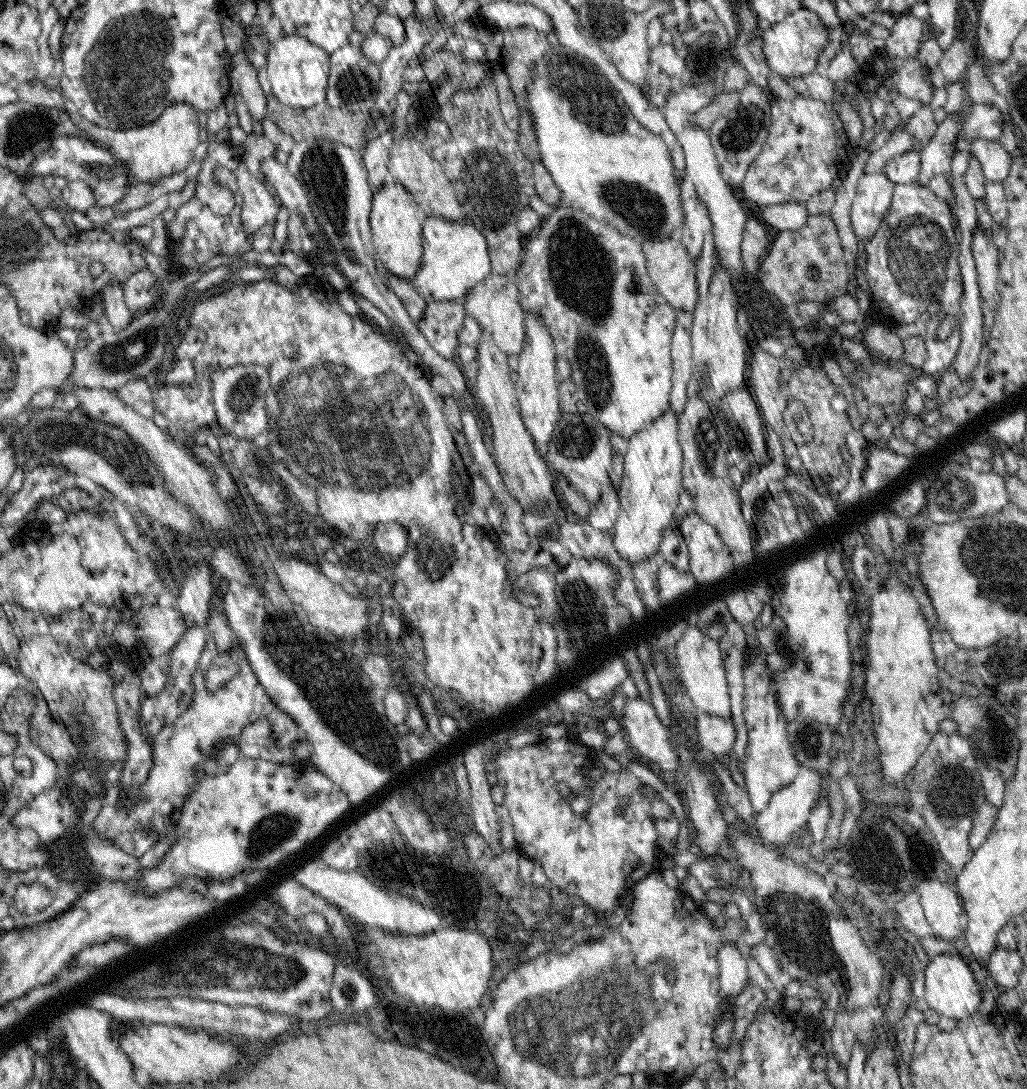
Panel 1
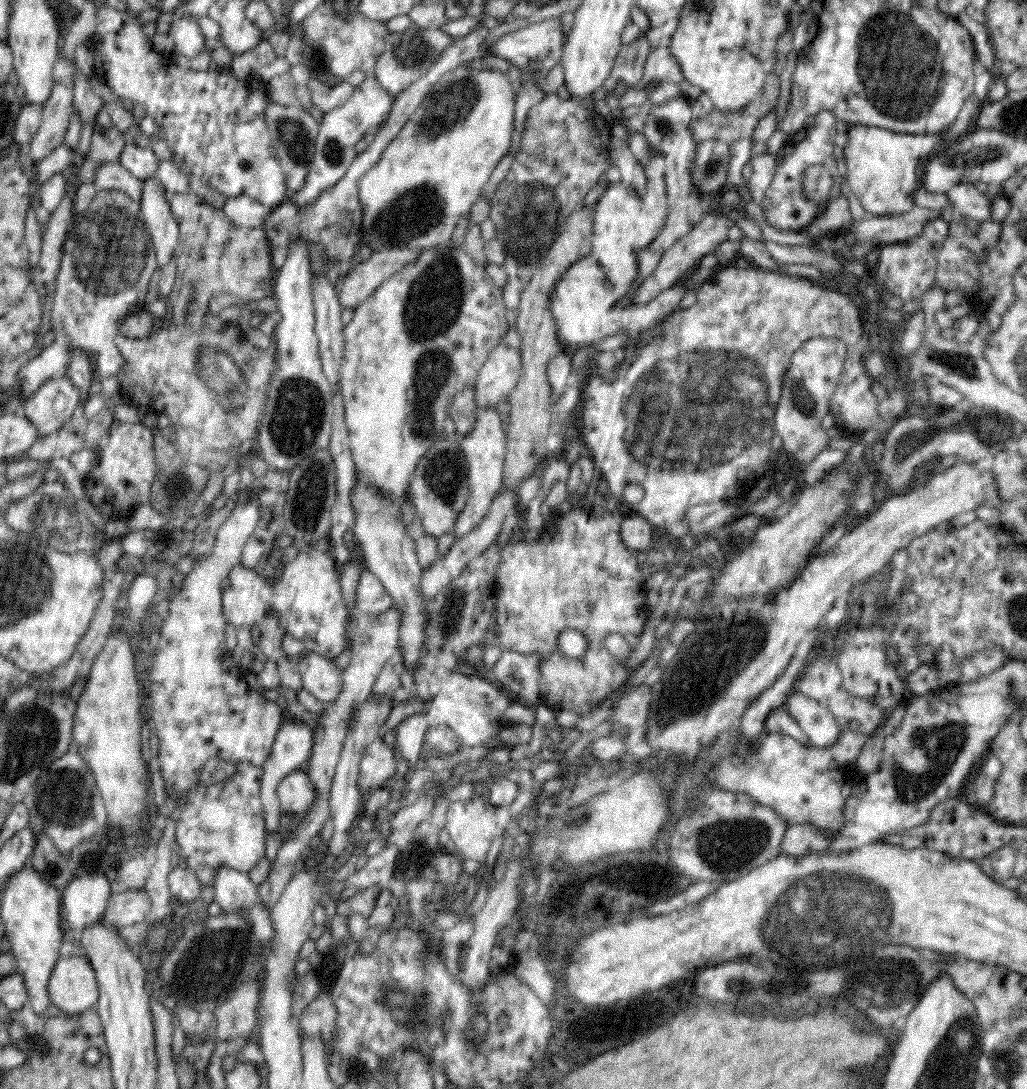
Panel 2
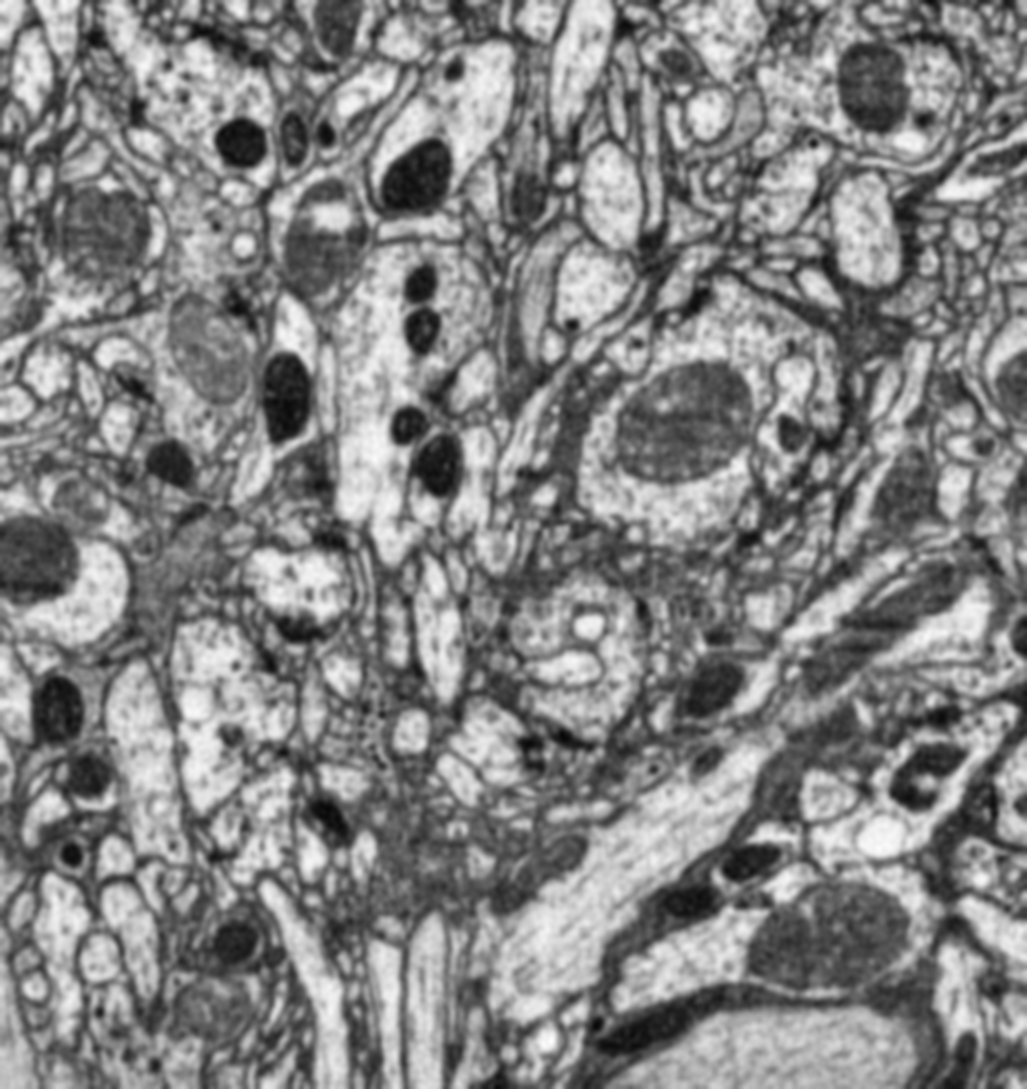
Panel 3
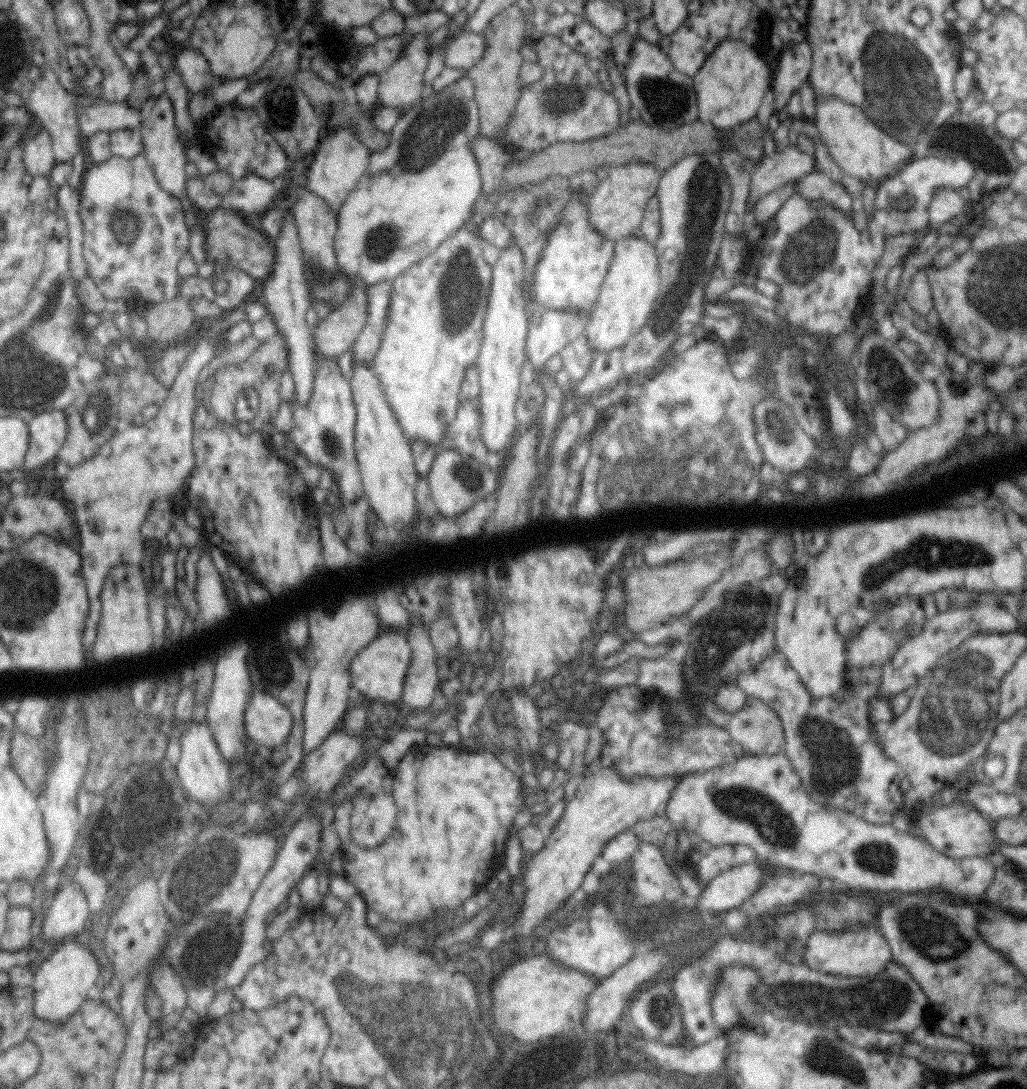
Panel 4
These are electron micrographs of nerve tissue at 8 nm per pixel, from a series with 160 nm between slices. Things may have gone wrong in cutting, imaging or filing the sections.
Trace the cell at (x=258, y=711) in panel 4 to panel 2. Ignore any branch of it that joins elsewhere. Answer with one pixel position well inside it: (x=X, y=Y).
(x=297, y=794)

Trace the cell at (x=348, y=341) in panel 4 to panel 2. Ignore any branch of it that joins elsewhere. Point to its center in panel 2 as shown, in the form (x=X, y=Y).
(x=359, y=283)

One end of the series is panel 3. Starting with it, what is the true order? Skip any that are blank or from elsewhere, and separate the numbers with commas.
3, 2, 1, 4

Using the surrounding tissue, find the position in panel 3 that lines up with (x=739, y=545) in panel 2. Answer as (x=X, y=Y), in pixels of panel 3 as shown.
(x=746, y=566)

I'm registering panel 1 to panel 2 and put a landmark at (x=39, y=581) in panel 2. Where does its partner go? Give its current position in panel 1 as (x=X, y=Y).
(x=969, y=559)

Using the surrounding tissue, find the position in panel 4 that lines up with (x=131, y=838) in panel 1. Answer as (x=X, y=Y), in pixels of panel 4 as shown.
(x=903, y=818)

